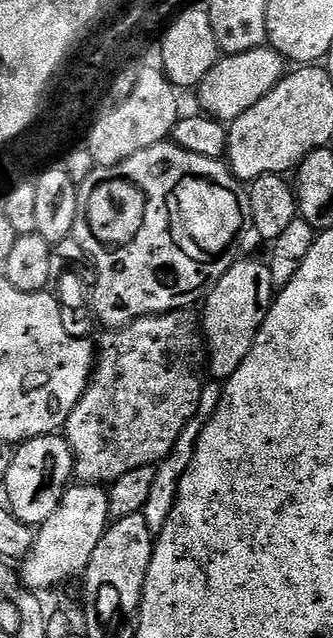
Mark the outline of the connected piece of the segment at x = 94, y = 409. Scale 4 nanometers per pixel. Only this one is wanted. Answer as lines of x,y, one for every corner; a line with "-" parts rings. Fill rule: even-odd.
195,309
150,314
108,332
98,342
96,364
86,392
68,417
66,437
76,457
75,477
84,484
111,484
126,472
134,472
134,468
155,467
163,462
182,428
196,414
205,381
206,339
201,315

